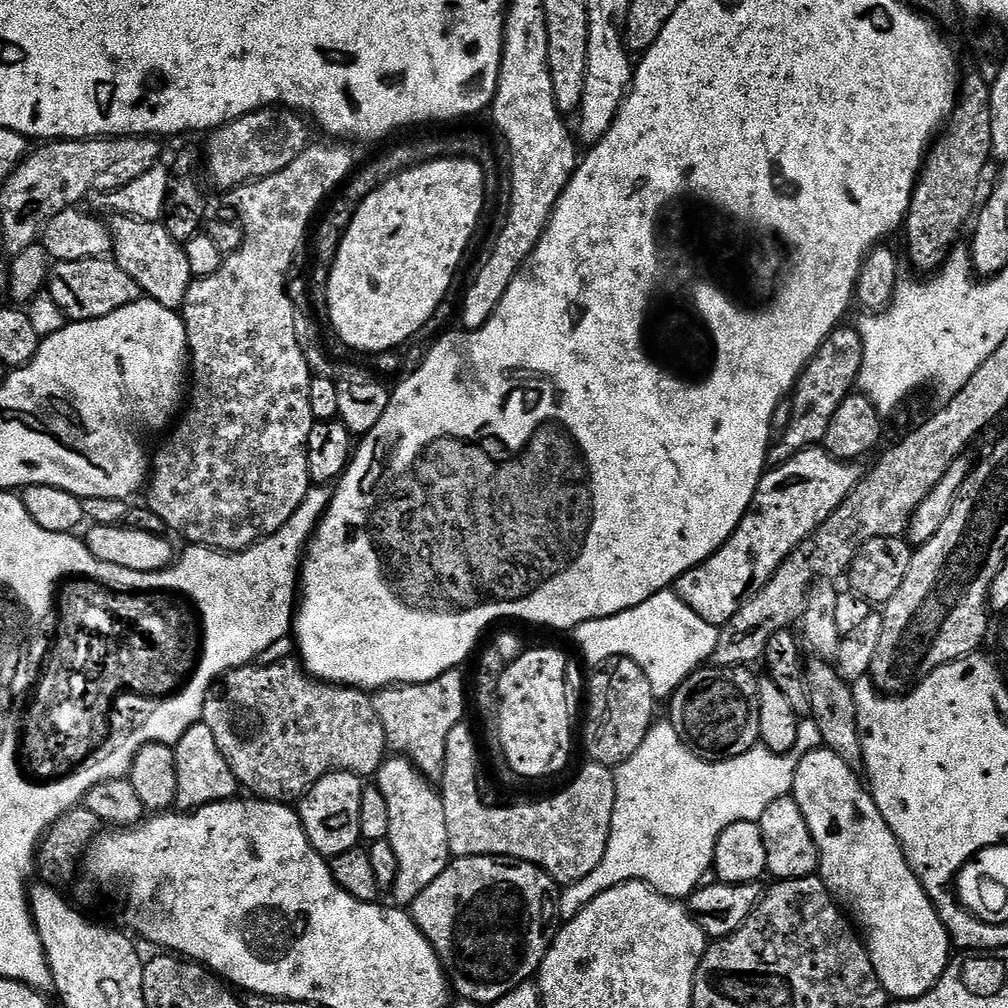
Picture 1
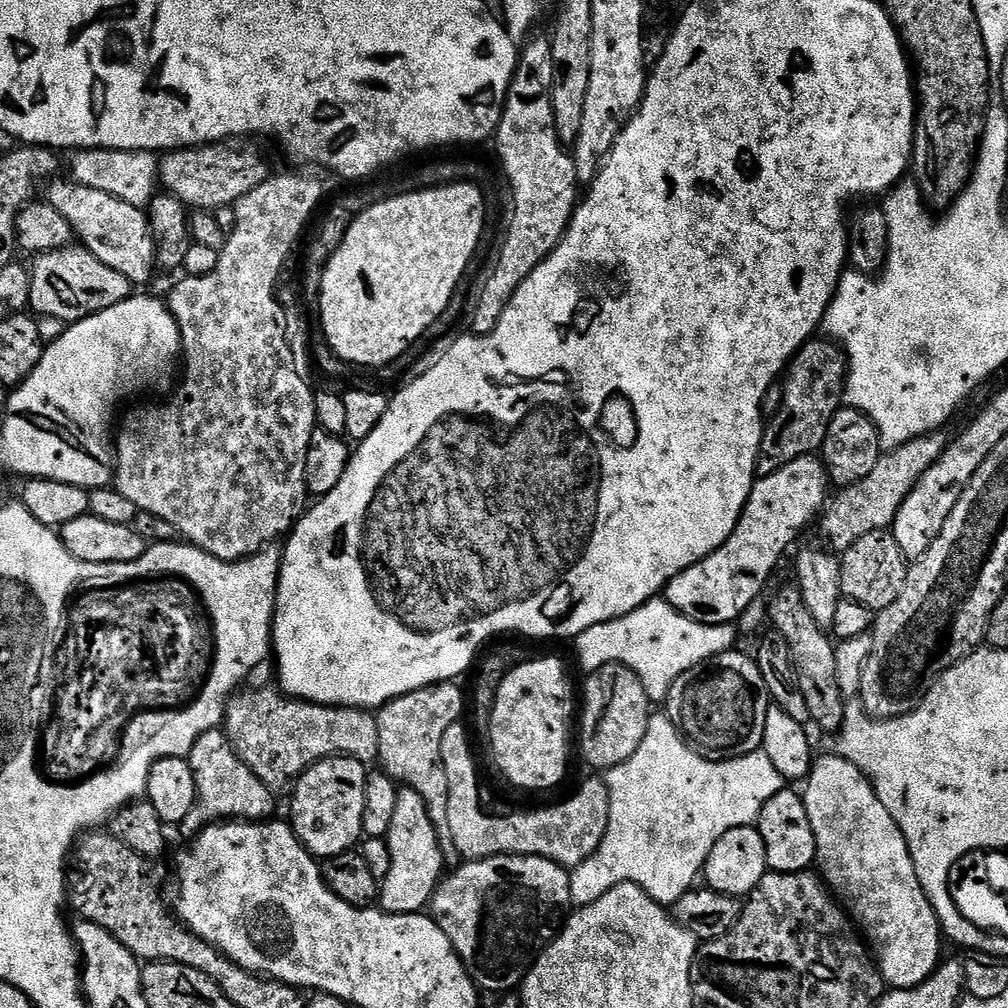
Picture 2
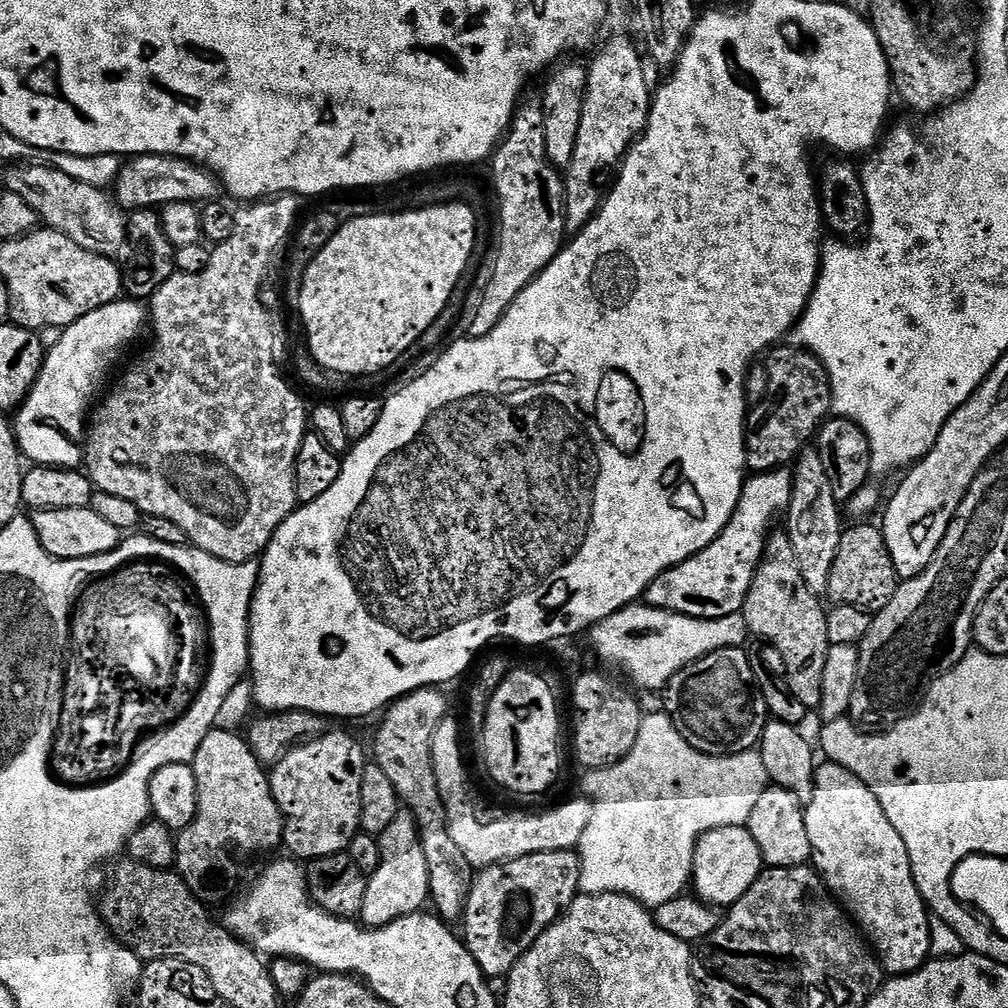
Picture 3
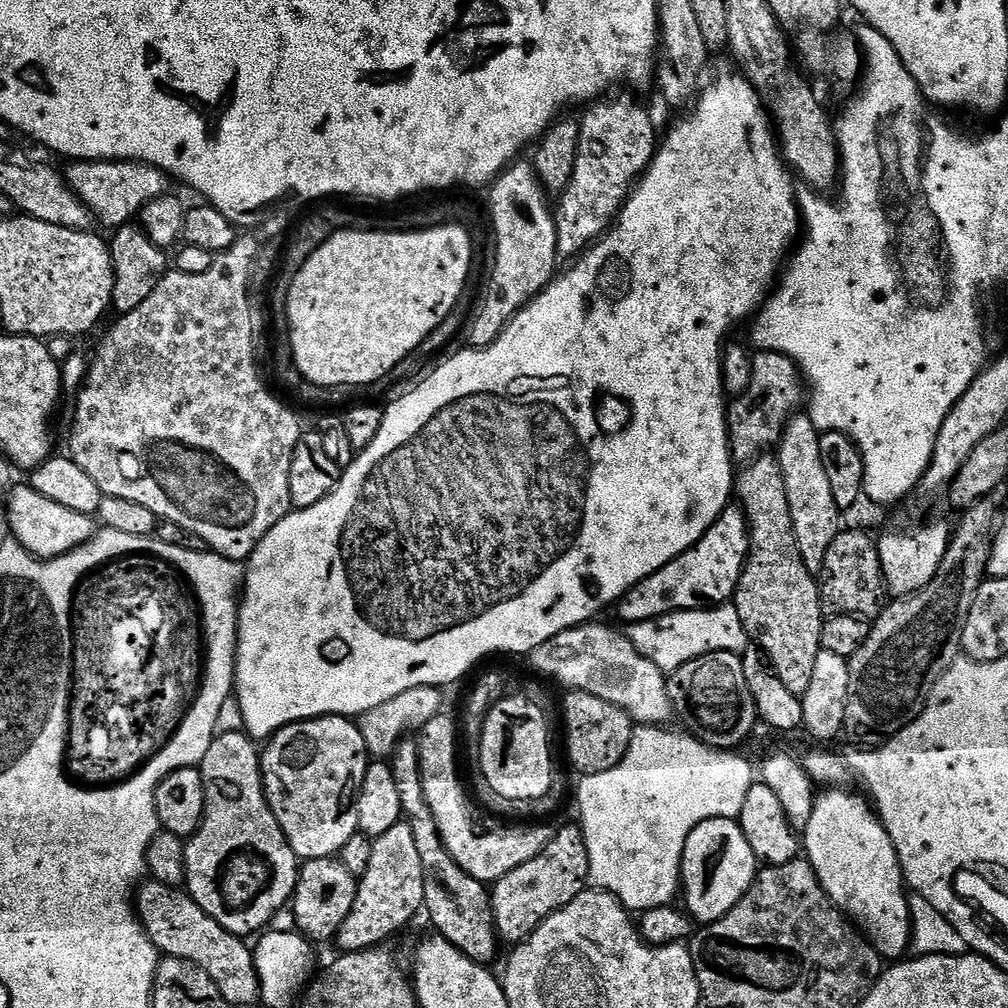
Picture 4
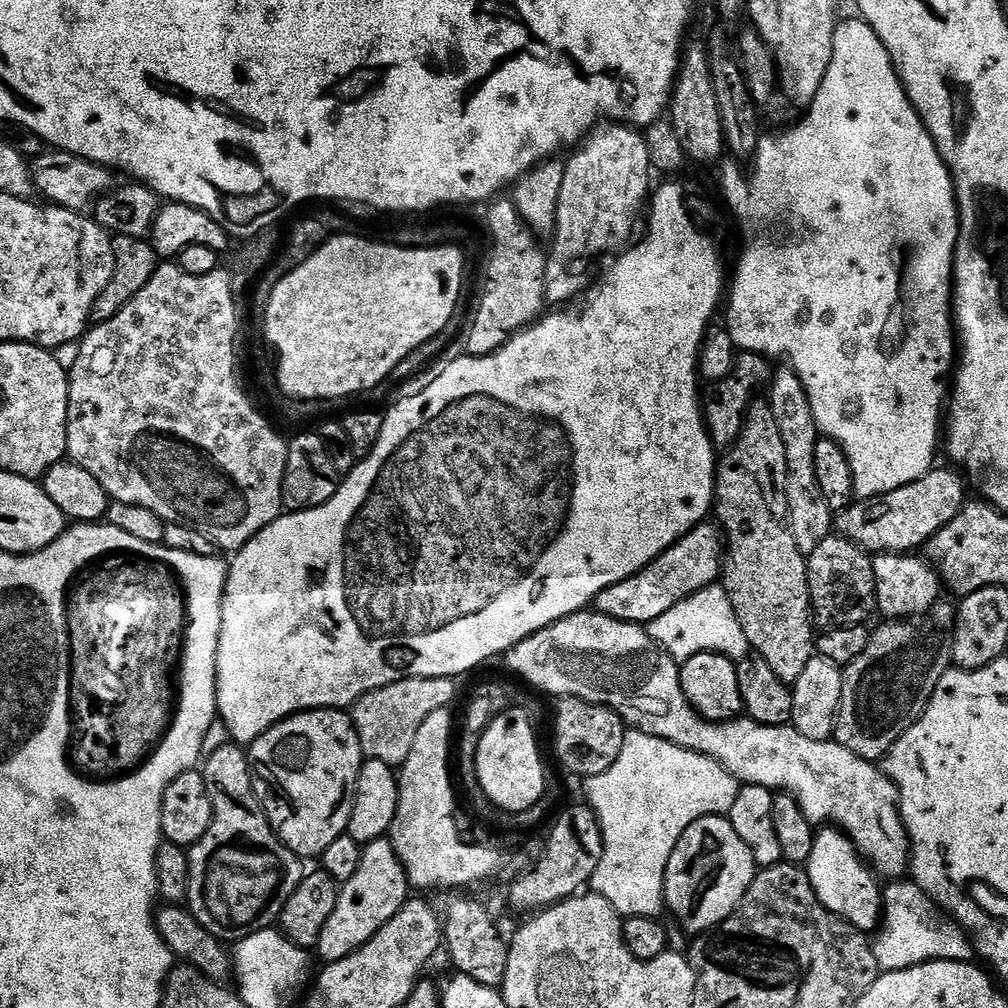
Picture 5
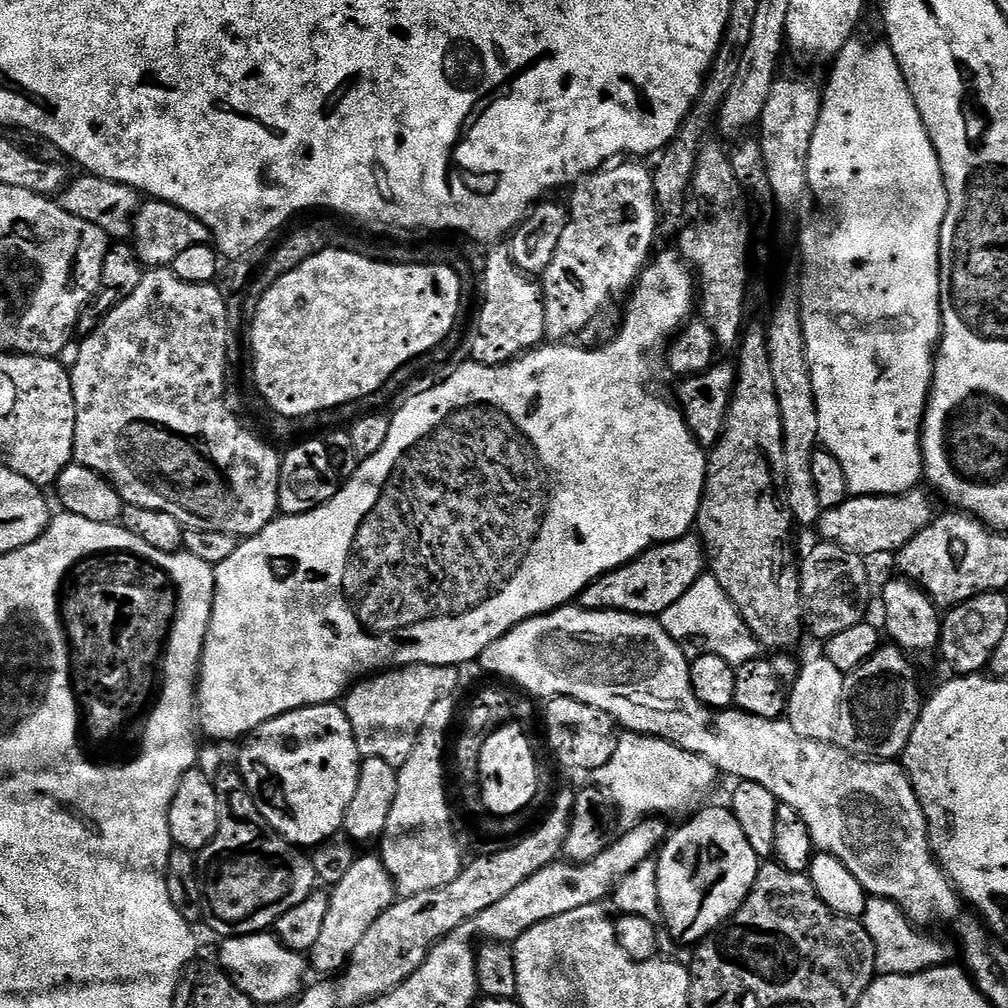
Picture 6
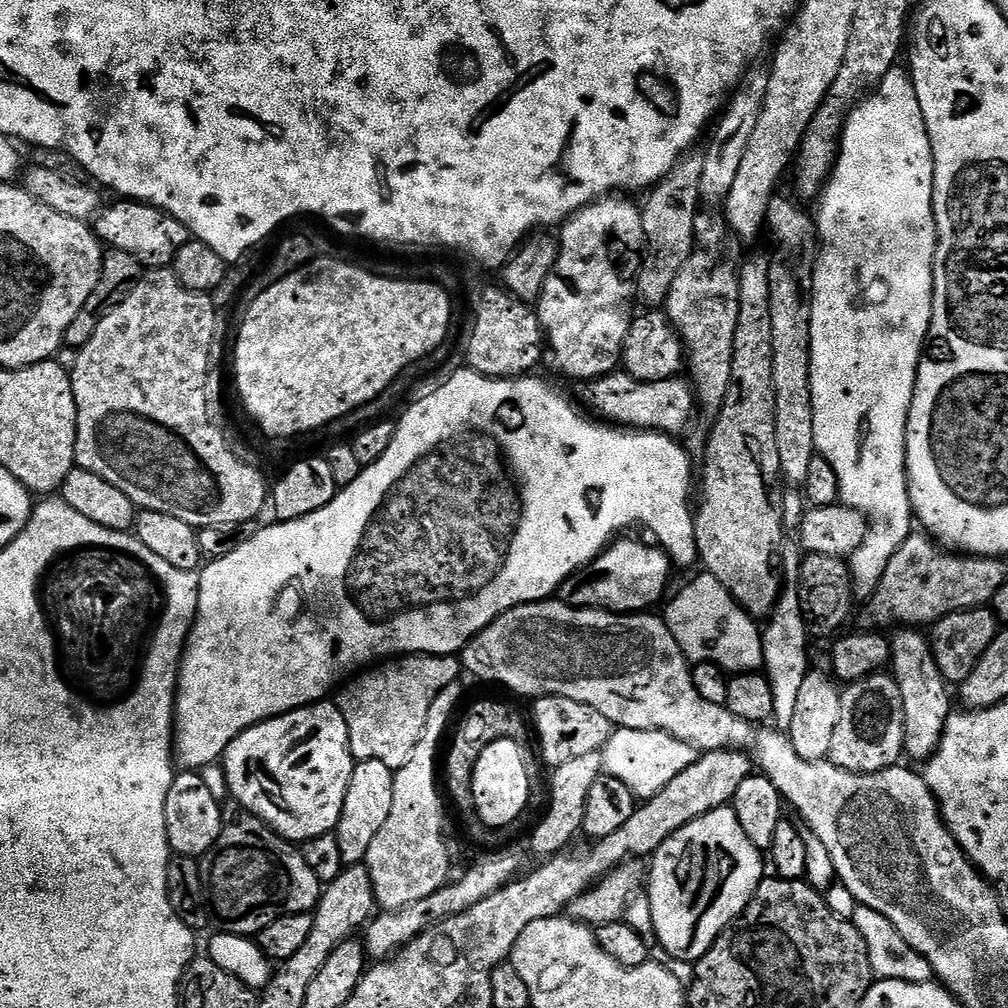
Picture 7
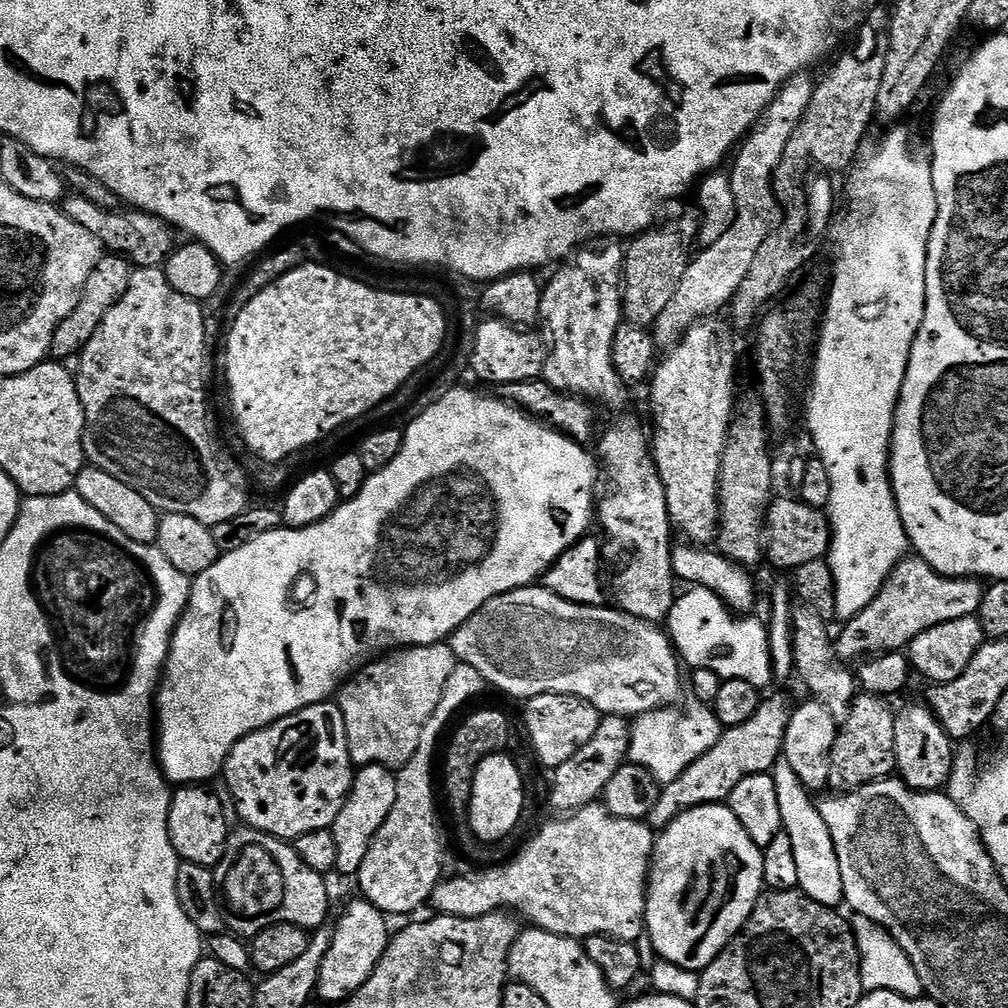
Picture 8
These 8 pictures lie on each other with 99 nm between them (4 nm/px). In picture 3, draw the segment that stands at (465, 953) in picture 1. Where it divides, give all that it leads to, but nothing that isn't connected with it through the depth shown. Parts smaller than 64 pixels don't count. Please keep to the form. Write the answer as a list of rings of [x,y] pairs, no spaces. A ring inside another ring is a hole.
[[[575,851],[526,854],[483,869],[473,879],[464,907],[462,939],[485,977],[507,977],[530,946],[567,912],[579,892],[580,857]]]

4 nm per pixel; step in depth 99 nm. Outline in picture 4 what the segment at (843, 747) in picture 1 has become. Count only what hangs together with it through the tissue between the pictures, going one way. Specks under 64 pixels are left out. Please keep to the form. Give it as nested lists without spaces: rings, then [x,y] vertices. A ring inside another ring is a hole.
[[[772,454],[759,456],[741,472],[744,473],[741,476],[739,473],[734,492],[738,497],[739,507],[743,508],[748,518],[750,539],[748,561],[744,564],[744,573],[736,587],[734,606],[738,610],[738,618],[742,618],[742,626],[748,632],[749,641],[768,657],[768,661],[776,668],[778,678],[782,678],[782,686],[786,686],[790,694],[803,698],[810,687],[814,661],[821,650],[820,635],[826,619],[824,611],[820,609],[820,586],[806,562],[802,562],[802,554],[798,550],[794,522],[790,518],[790,502],[786,502],[786,482],[782,478],[779,459]]]

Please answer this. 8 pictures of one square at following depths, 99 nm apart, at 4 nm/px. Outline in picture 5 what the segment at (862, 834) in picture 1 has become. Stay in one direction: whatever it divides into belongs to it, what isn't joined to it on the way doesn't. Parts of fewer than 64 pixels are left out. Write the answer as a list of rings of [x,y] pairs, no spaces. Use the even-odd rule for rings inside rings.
[[[824,826],[815,833],[807,856],[806,871],[817,896],[827,898],[832,895],[836,899],[835,907],[842,913],[843,919],[863,933],[871,933],[882,920],[882,884],[875,871],[856,851],[855,844],[839,827]]]

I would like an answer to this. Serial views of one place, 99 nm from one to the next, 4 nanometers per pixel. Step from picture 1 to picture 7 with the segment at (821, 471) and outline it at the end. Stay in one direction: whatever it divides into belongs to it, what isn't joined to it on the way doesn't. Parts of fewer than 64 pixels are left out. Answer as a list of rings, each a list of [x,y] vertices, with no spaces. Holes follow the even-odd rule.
[[[628,538],[613,539],[592,563],[575,572],[560,587],[559,599],[571,608],[594,608],[617,614],[644,614],[655,609],[652,607],[665,599],[668,575],[674,572],[674,565],[663,548],[624,539]]]

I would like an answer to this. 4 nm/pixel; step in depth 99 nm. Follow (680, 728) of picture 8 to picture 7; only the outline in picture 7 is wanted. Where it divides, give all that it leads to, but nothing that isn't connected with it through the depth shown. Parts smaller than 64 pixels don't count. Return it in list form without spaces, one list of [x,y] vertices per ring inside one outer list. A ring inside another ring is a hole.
[[[616,728],[604,744],[602,755],[604,772],[625,784],[637,798],[658,794],[698,759],[697,749],[670,734],[633,728]]]

